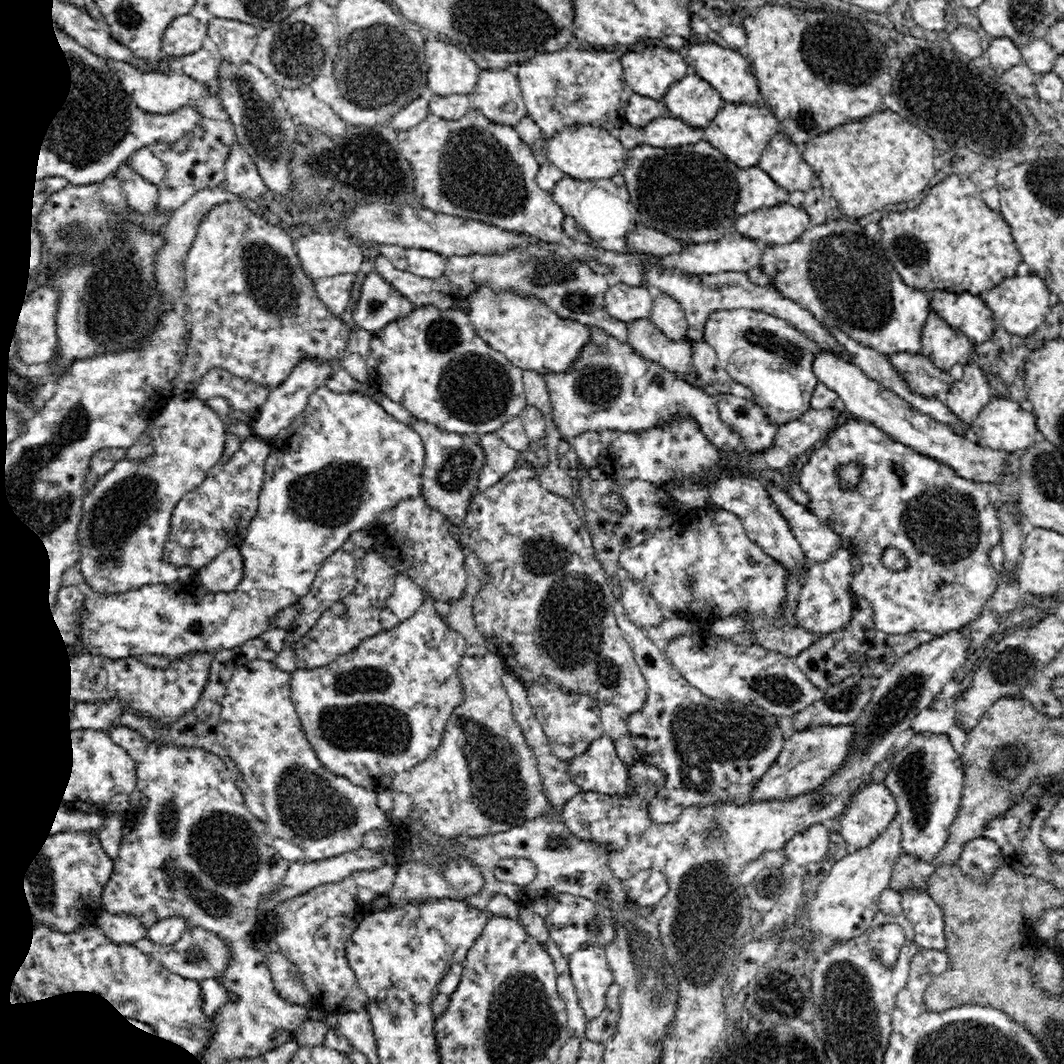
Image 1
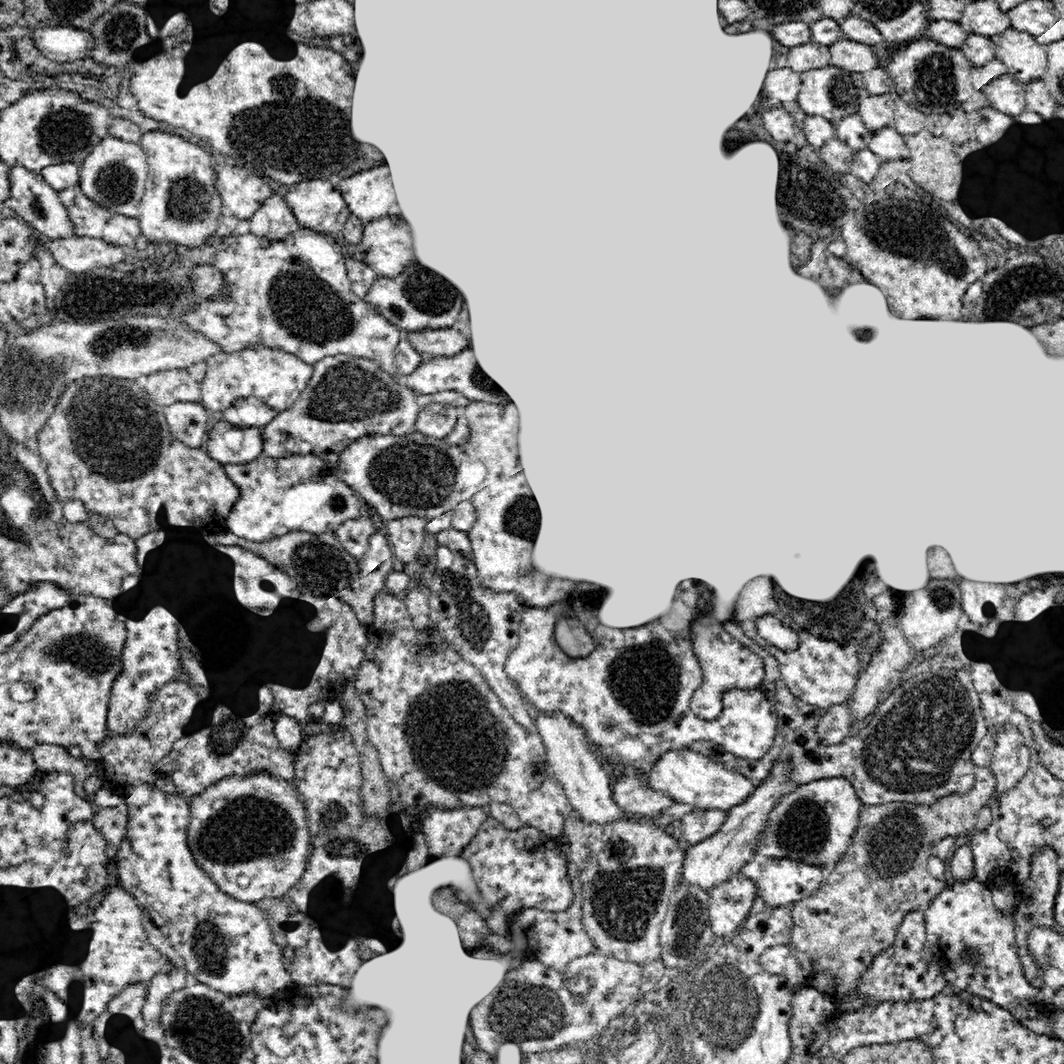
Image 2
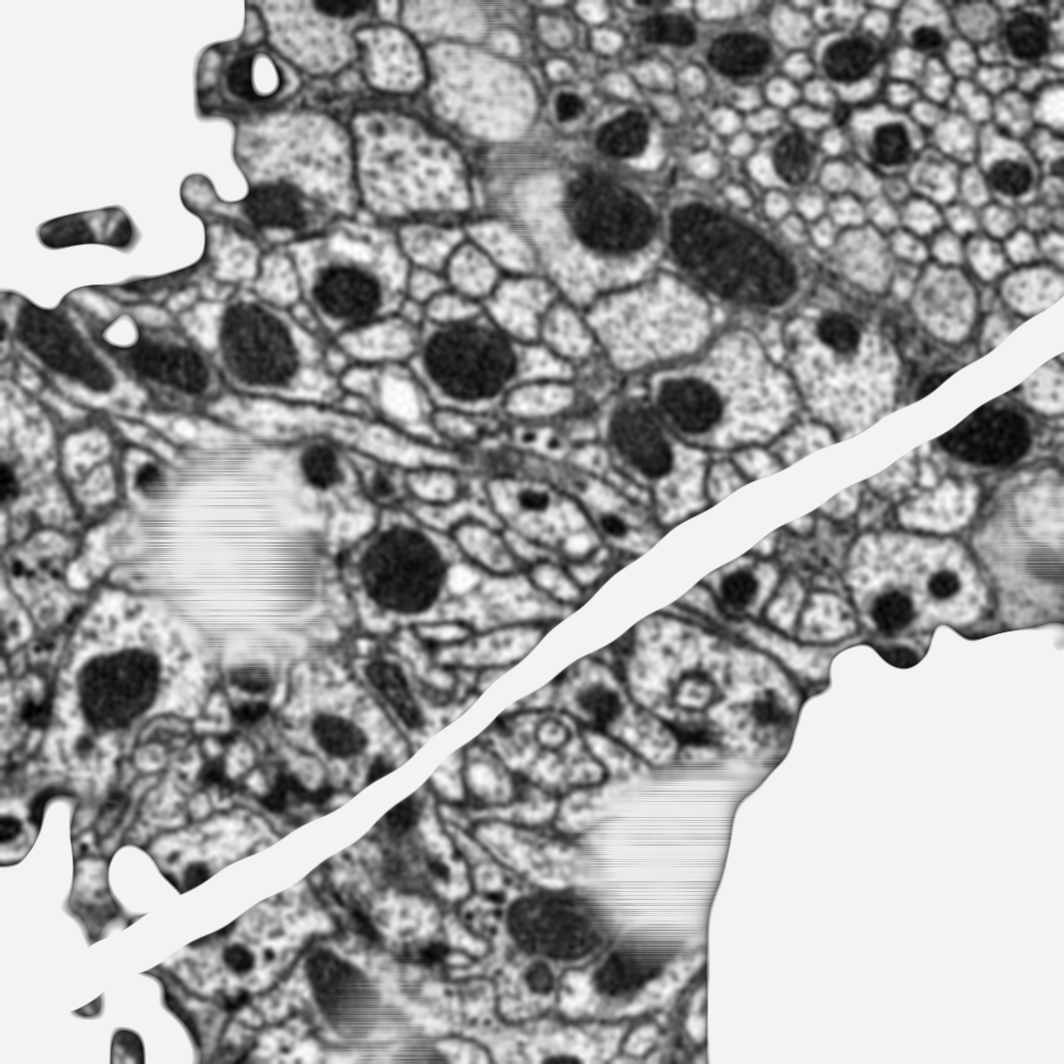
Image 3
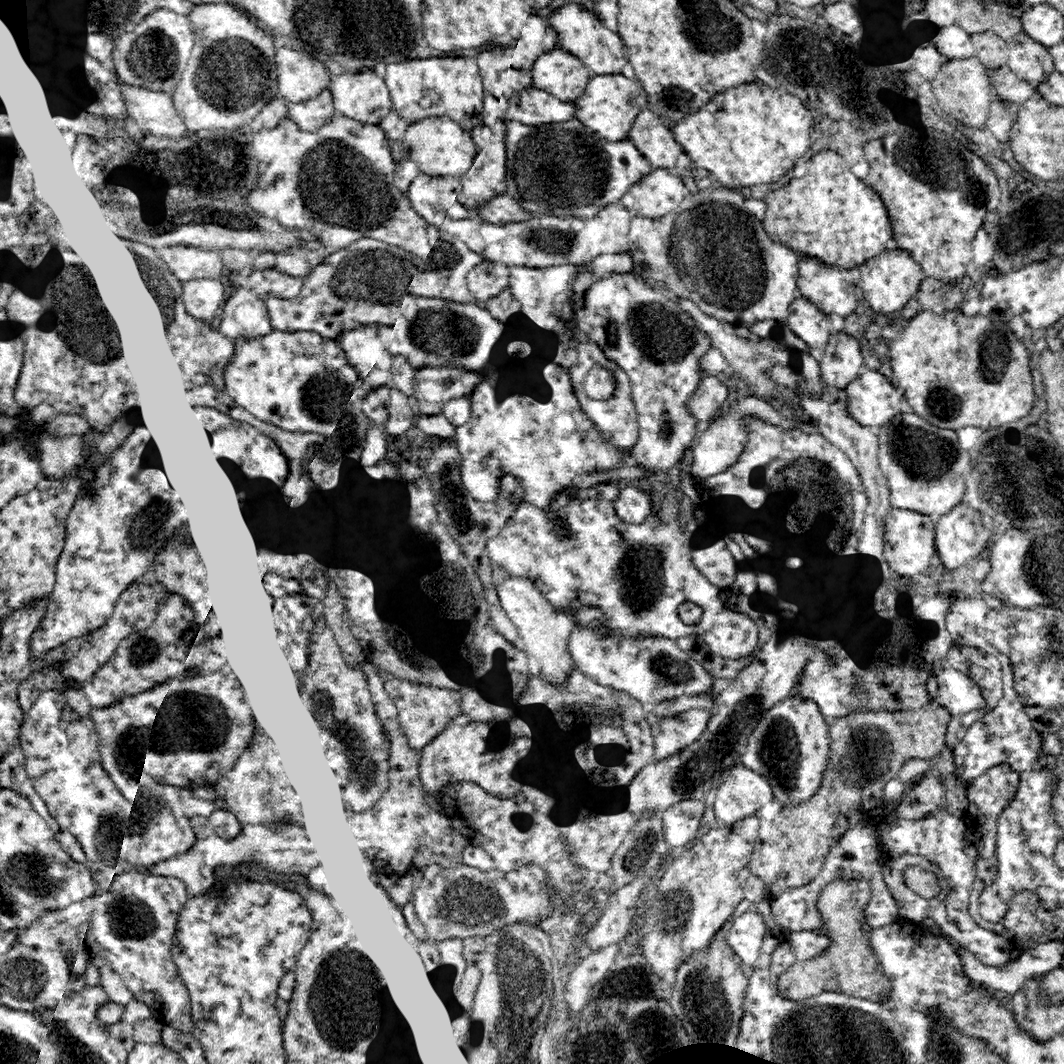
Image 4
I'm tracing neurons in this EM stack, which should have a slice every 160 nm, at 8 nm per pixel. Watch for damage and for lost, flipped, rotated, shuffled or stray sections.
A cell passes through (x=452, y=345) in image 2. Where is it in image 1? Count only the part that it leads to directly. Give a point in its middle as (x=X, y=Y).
(x=644, y=240)

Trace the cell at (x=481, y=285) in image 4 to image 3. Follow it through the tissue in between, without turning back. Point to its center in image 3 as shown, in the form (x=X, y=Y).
(x=429, y=486)

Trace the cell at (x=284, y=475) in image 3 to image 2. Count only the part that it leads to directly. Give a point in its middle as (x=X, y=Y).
(x=410, y=475)

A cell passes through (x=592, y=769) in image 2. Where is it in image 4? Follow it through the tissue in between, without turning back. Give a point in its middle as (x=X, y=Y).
(x=546, y=632)

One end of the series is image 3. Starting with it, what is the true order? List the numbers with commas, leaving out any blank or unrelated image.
3, 1, 4, 2

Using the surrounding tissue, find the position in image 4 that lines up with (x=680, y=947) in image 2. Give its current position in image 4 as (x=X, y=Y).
(x=638, y=851)

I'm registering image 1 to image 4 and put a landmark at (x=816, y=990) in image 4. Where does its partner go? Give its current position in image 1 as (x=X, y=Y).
(x=959, y=1006)

